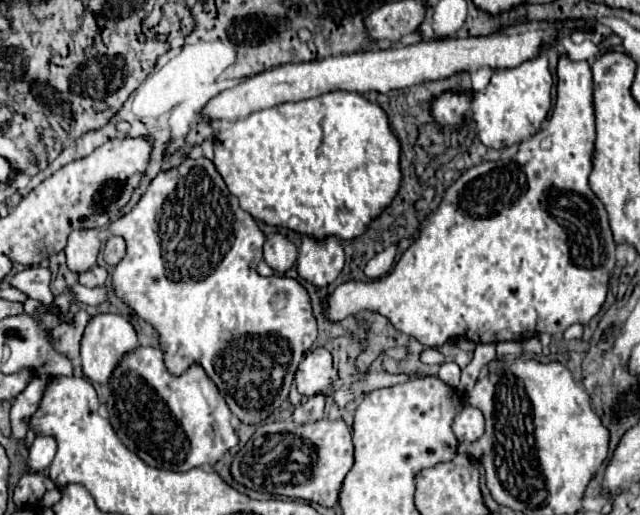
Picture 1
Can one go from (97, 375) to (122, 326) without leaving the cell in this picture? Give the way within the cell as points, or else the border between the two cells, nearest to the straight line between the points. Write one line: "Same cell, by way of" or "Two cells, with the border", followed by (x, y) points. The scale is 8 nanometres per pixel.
Same cell, by way of (99, 348)

